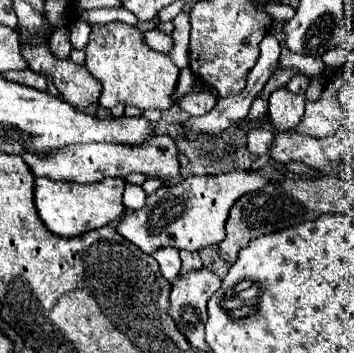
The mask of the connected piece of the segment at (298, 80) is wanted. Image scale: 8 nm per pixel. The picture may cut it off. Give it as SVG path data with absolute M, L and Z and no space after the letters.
M298 73L298 75L294 75L294 77L288 81L286 87L288 87L292 93L304 95L306 89L308 89L308 85L310 85L310 77L306 77L304 73Z

